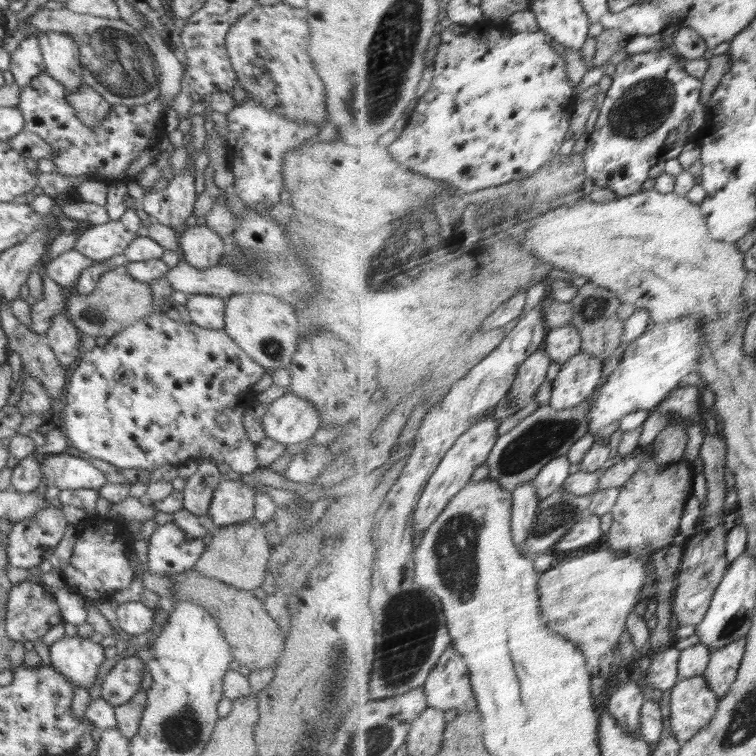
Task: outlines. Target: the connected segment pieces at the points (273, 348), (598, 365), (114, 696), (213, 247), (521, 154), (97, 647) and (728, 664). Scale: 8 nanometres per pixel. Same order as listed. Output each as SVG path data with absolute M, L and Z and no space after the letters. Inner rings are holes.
M235 294L225 301L227 335L240 349L265 370L287 369L299 343L299 322L290 303L271 294Z
M585 351L562 368L554 382L554 394L551 405L557 409L575 407L586 402L596 394L596 388L602 382L604 357L596 358Z
M136 655L117 660L104 676L102 698L113 707L126 704L142 686L144 666L142 659Z
M195 225L179 230L179 247L190 266L204 270L218 264L226 244L208 225Z
M498 23L482 25L482 26L466 26L454 24L448 27L441 34L442 44L440 45L438 54L434 59L434 84L428 90L428 94L422 98L418 112L414 112L410 126L406 128L406 132L389 147L390 155L397 162L406 166L414 172L430 176L430 178L440 178L440 180L450 180L450 186L458 186L458 189L464 188L466 192L476 192L482 188L489 186L500 186L512 180L525 180L533 177L543 166L549 165L560 154L562 144L568 138L568 132L571 130L569 118L572 112L576 113L577 90L569 75L568 61L560 56L554 48L556 44L555 36L547 33L545 30L537 30L536 32L511 32L508 33L499 27Z
M65 635L49 647L51 665L75 685L89 690L105 659L101 644L77 635Z
M744 638L726 646L725 649L713 651L711 663L704 675L721 700L724 700L733 690L733 684L741 673L748 648L748 638Z

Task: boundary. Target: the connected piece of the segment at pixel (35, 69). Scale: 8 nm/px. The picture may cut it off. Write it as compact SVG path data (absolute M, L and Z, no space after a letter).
M36 36L22 40L10 53L11 65L9 71L14 77L14 82L19 87L28 86L31 80L44 73L46 65Z

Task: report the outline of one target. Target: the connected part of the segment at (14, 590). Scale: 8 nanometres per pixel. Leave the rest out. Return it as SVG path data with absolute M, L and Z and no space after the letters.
M26 580L11 586L5 620L8 638L22 644L27 641L35 642L42 639L52 626L63 621L60 607L56 604L55 598L41 584Z

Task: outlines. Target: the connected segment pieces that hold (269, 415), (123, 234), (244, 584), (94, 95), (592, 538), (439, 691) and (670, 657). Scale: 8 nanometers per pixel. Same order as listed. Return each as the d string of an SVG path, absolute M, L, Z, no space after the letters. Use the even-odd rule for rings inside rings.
M285 394L267 408L262 423L264 433L267 438L282 443L285 448L312 439L321 428L318 411L296 394Z
M128 208L118 220L84 226L73 249L93 261L106 261L115 254L124 254L143 225L134 208Z
M254 516L250 521L242 521L240 524L217 527L212 533L212 540L208 545L205 545L205 549L202 551L199 561L193 566L192 569L196 569L204 576L221 580L222 582L229 584L231 587L236 587L247 591L252 591L254 588L260 587L262 582L264 582L264 576L266 576L267 573L267 564L271 553L271 545L264 542L265 531L262 526L263 525L260 524ZM238 532L242 532L242 534L246 536L246 542L241 542L238 539Z
M84 82L77 91L67 95L67 101L74 107L77 117L89 127L97 127L111 107L106 99Z
M593 514L578 522L574 528L571 528L571 531L560 540L556 548L559 552L570 552L570 550L586 548L586 546L598 542L602 536L604 536L602 518Z
M452 644L439 660L425 684L429 706L457 710L459 715L479 708L469 662Z
M672 647L656 654L652 665L647 671L647 679L661 691L673 689L679 683L679 666L683 650Z

